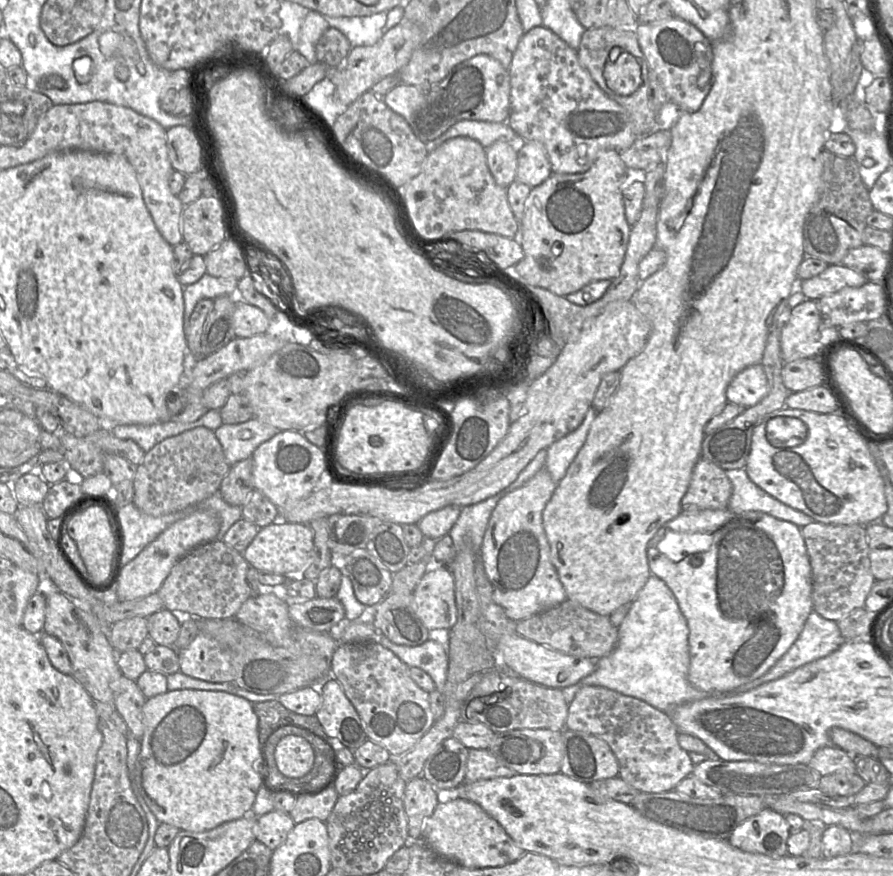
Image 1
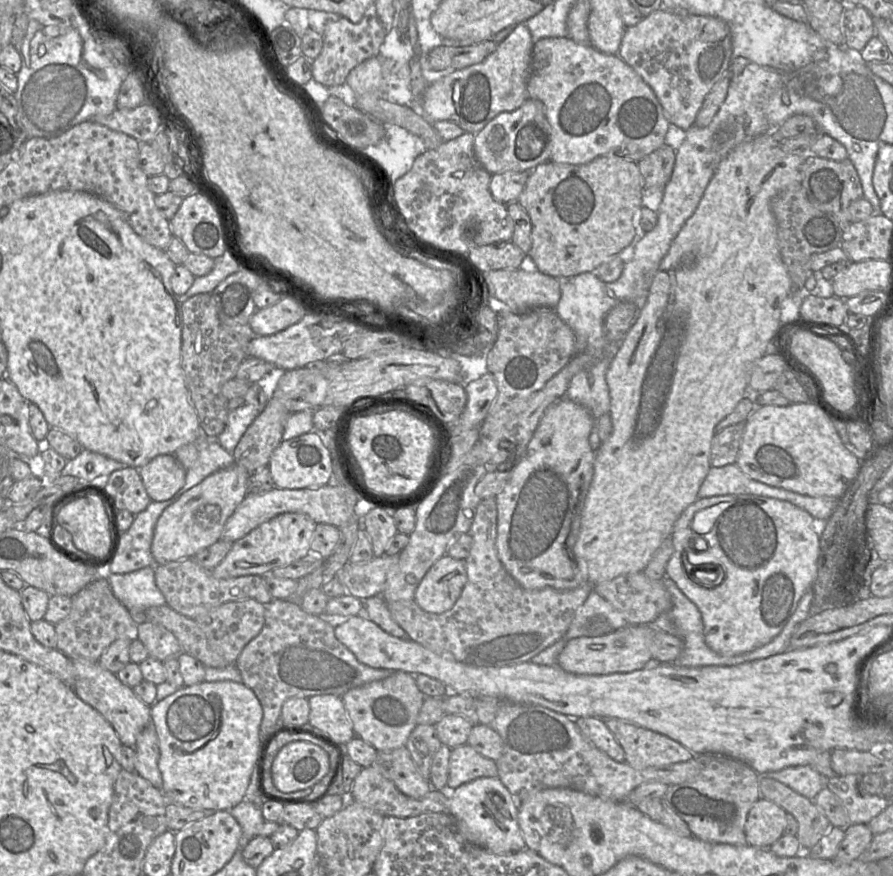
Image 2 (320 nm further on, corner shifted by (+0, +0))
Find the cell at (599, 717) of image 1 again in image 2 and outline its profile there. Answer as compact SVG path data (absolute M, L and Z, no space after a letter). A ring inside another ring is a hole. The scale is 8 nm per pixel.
M617 718L602 720L624 750L625 762L637 770L693 758L689 749L663 734Z

